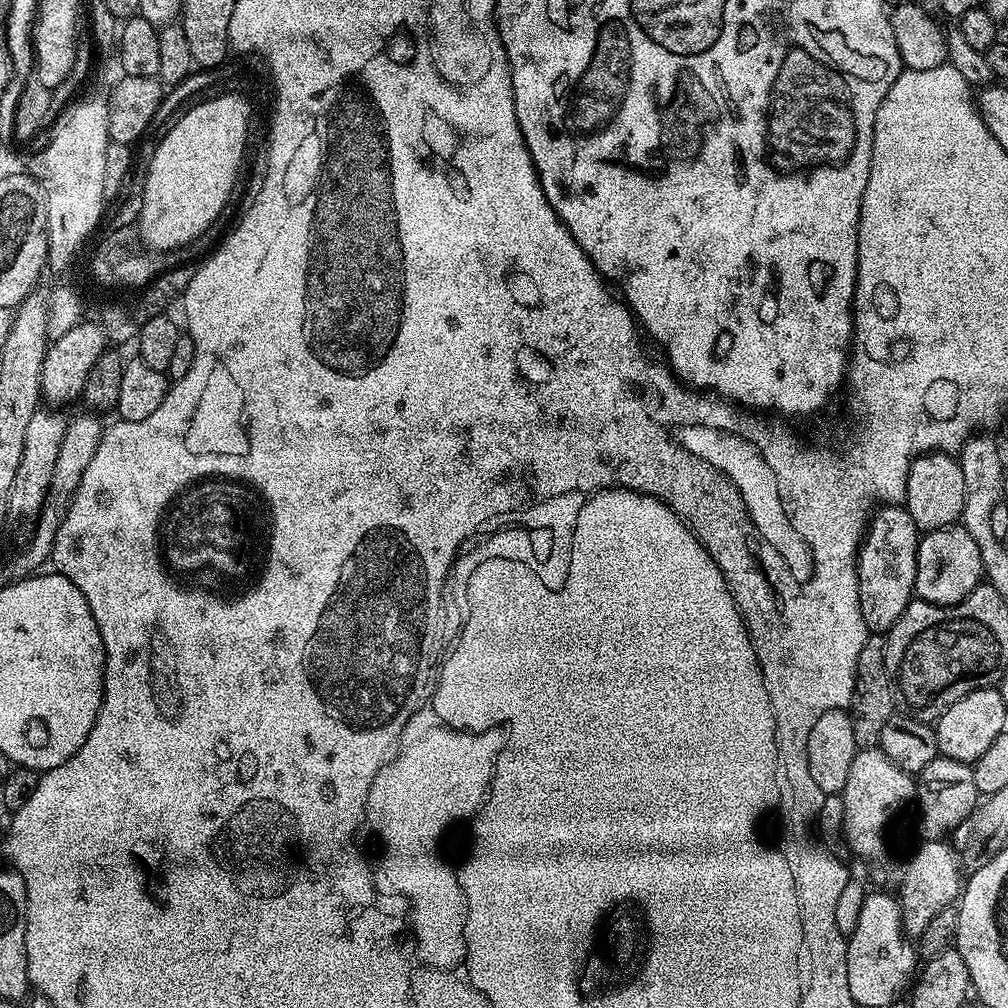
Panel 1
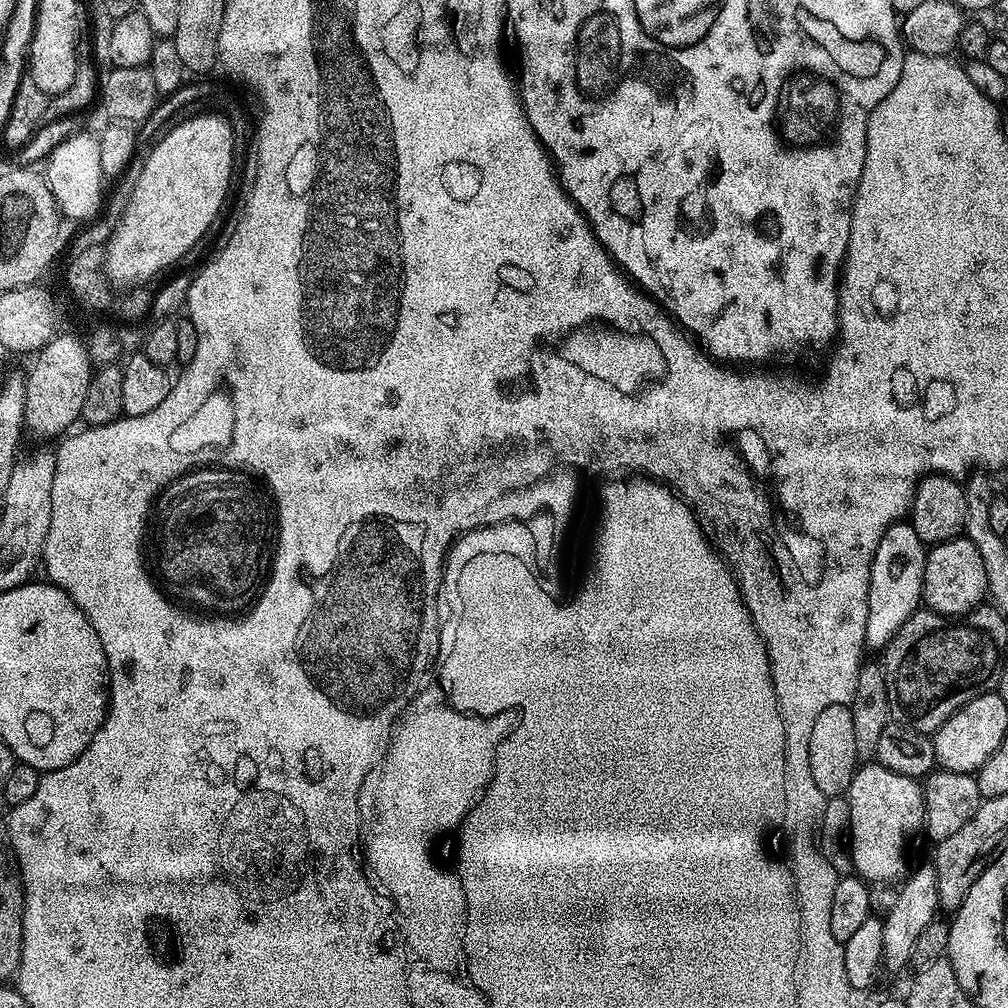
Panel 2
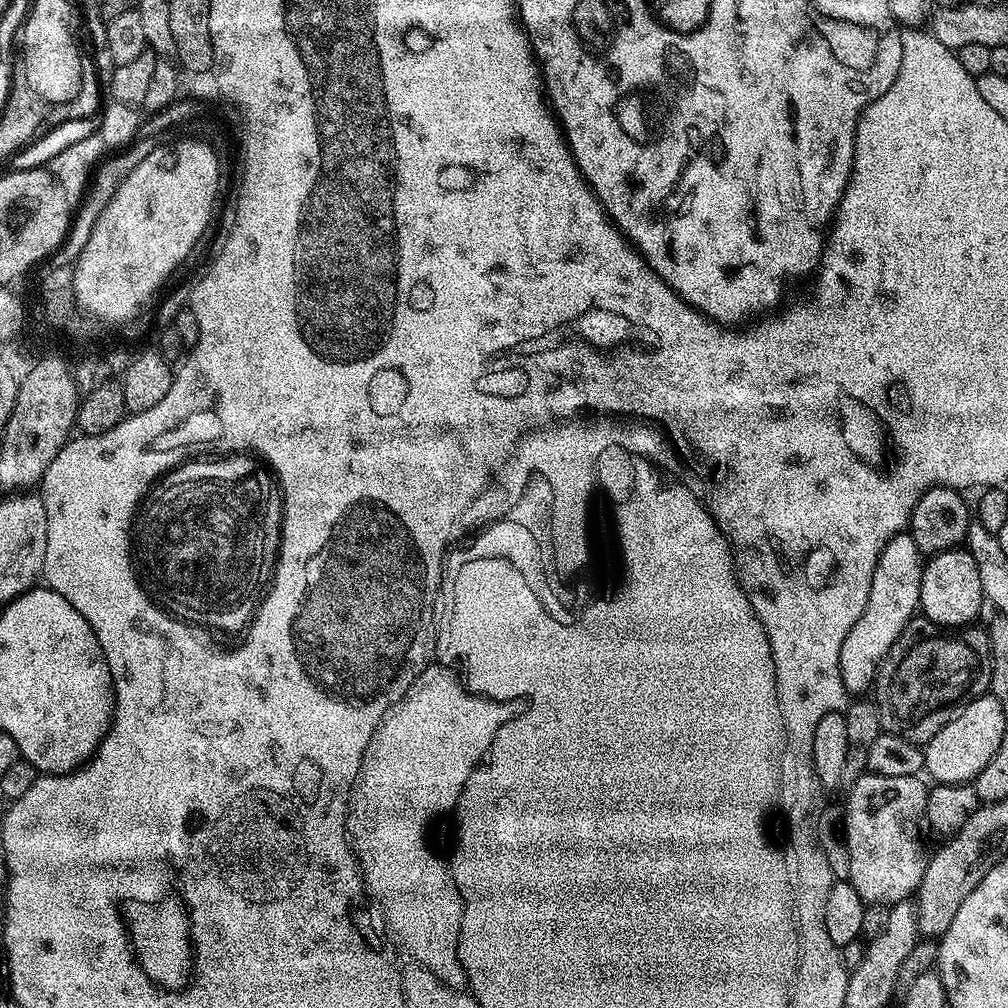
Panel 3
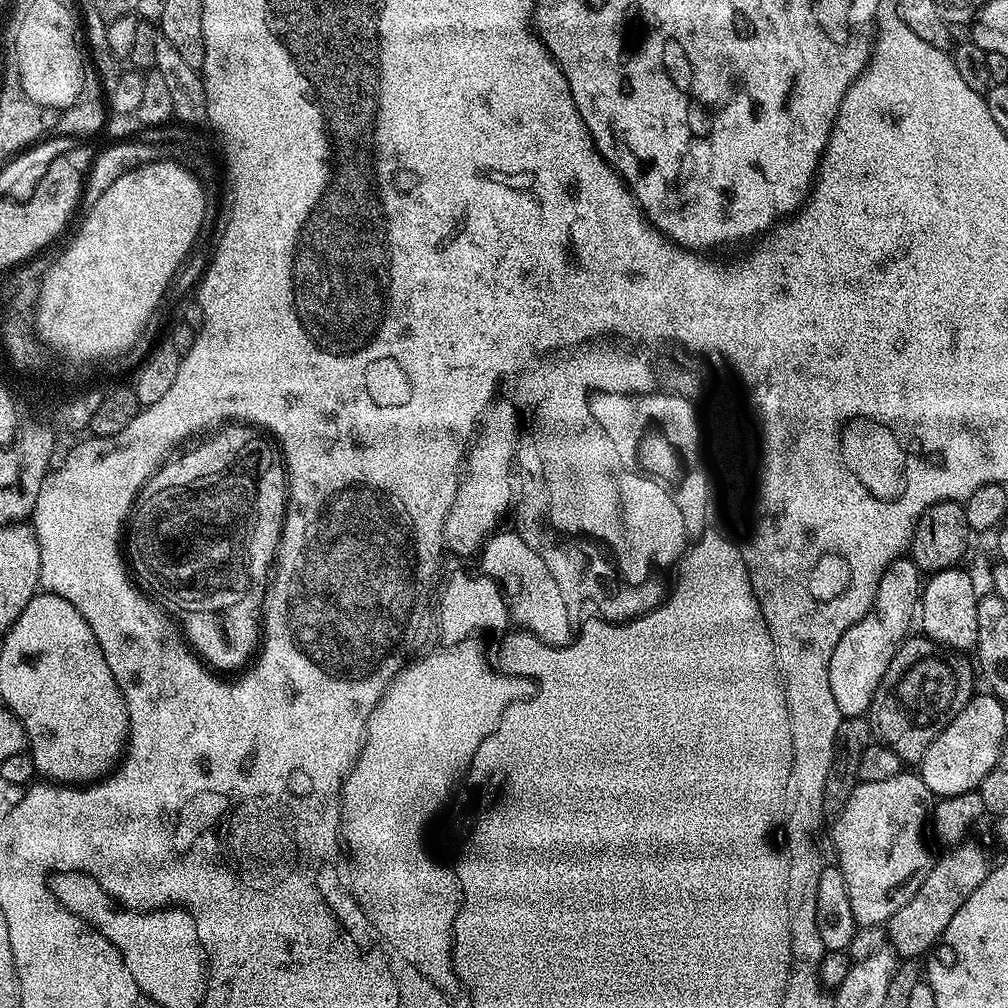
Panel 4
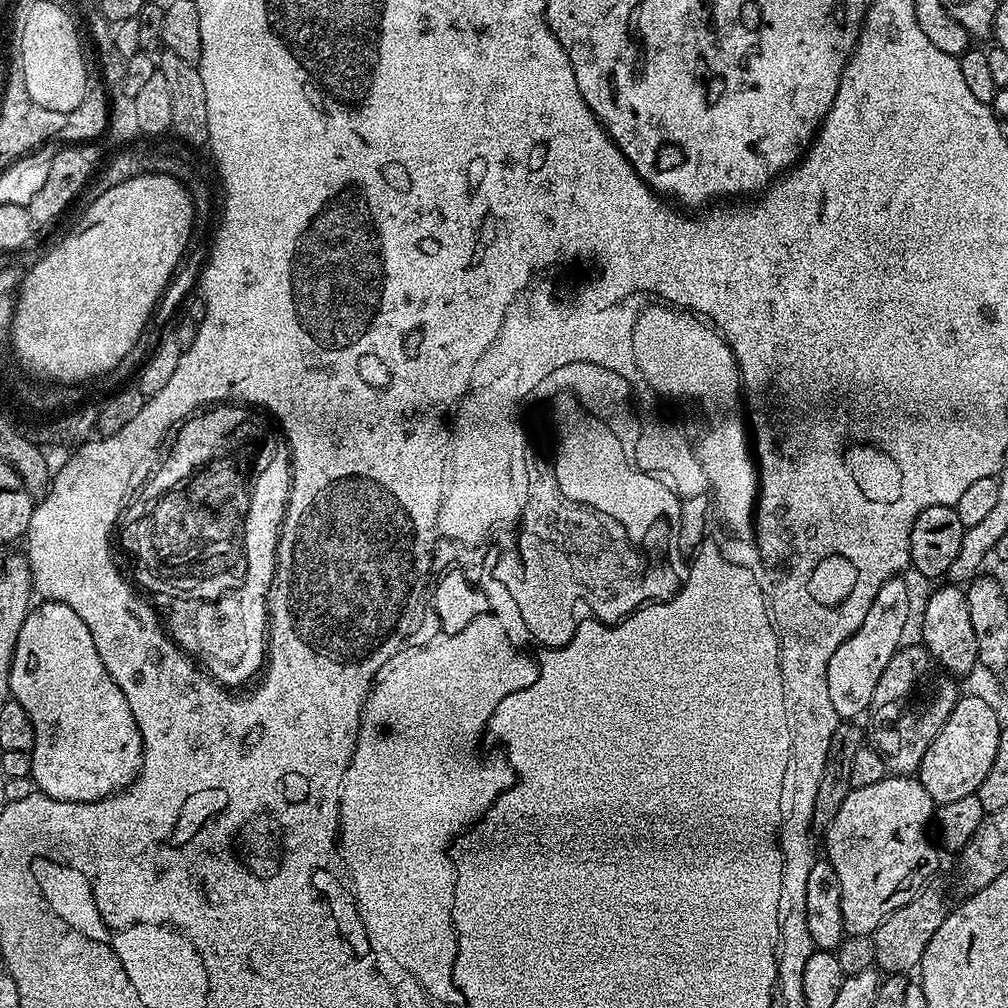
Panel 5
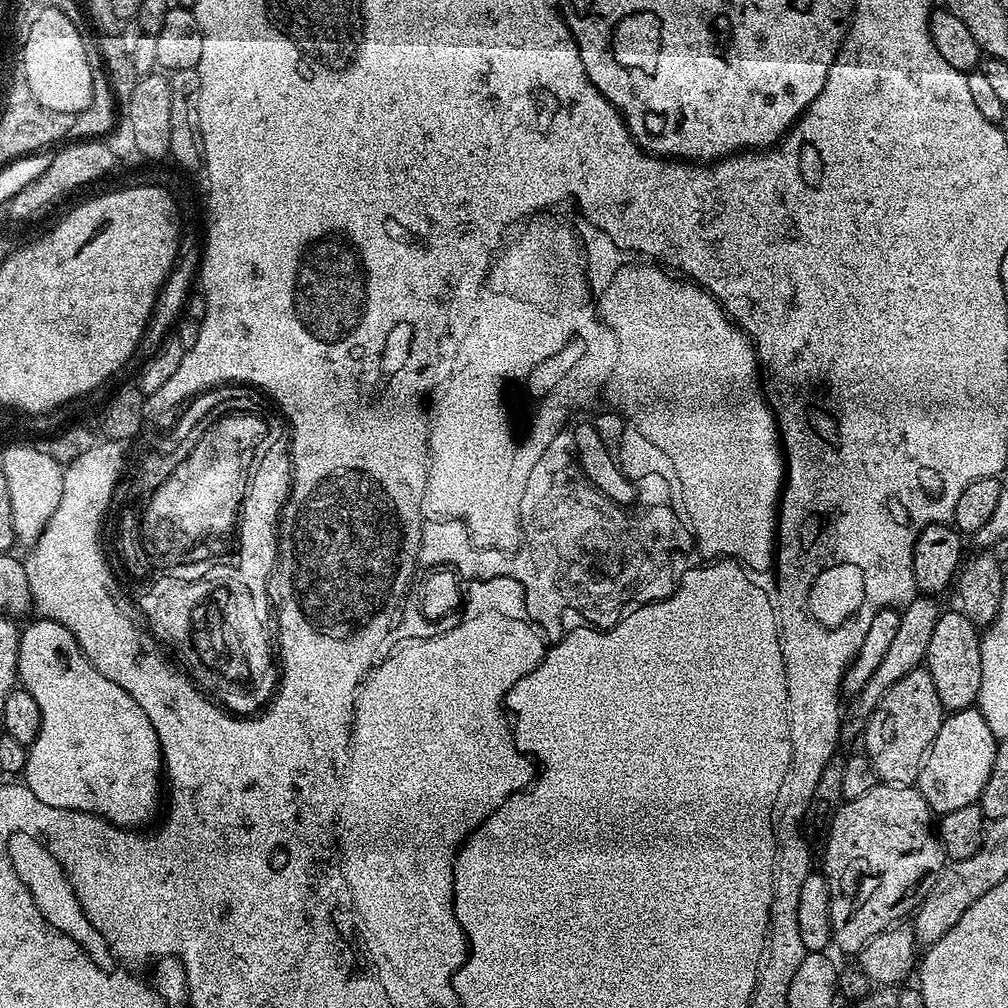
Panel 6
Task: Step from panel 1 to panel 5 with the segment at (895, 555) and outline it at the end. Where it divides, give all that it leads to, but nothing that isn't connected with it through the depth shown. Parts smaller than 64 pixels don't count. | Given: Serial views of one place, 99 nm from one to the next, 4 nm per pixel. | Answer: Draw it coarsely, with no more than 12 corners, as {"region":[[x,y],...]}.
{"region":[[904,578],[887,580],[826,666],[848,722],[873,707],[912,616]]}

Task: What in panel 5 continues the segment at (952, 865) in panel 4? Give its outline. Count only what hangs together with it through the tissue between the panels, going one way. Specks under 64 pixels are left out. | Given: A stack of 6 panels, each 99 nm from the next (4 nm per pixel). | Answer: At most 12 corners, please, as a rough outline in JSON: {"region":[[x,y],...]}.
{"region":[[935,886],[894,910],[874,933],[888,974],[919,969],[950,904]]}

